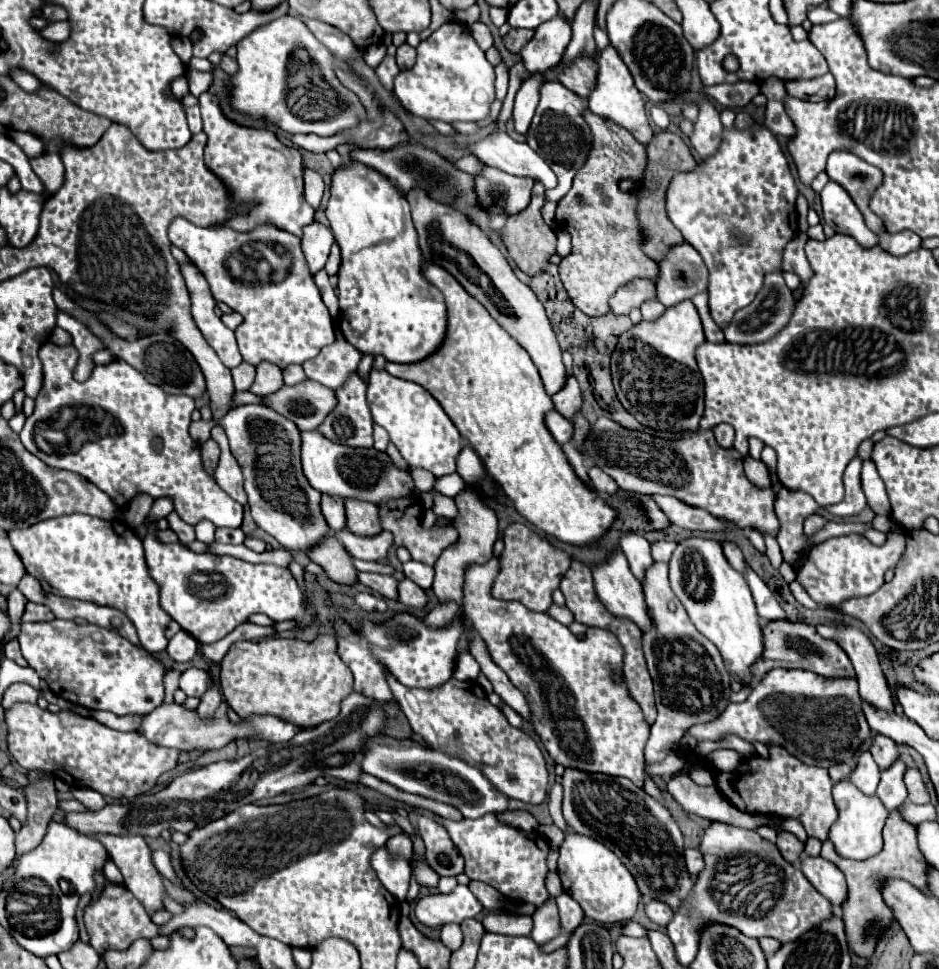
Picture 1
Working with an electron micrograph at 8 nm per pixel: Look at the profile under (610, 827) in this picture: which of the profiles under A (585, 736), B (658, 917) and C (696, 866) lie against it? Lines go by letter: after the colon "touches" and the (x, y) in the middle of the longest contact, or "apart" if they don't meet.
A: touches (605, 774)
B: touches (663, 902)
C: touches (686, 866)

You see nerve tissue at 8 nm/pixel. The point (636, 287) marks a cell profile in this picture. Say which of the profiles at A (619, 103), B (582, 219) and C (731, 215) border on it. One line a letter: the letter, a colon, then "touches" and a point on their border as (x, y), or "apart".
A: apart
B: touches (625, 285)
C: apart

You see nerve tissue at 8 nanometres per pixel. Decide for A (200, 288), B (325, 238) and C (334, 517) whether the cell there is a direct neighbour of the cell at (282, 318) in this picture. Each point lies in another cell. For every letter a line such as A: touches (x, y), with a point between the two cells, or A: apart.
A: touches (205, 278)
B: touches (305, 257)
C: apart

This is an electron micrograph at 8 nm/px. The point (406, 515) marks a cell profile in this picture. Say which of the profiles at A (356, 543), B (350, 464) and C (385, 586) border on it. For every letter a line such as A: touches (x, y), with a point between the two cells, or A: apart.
A: touches (392, 534)
B: touches (401, 497)
C: apart

